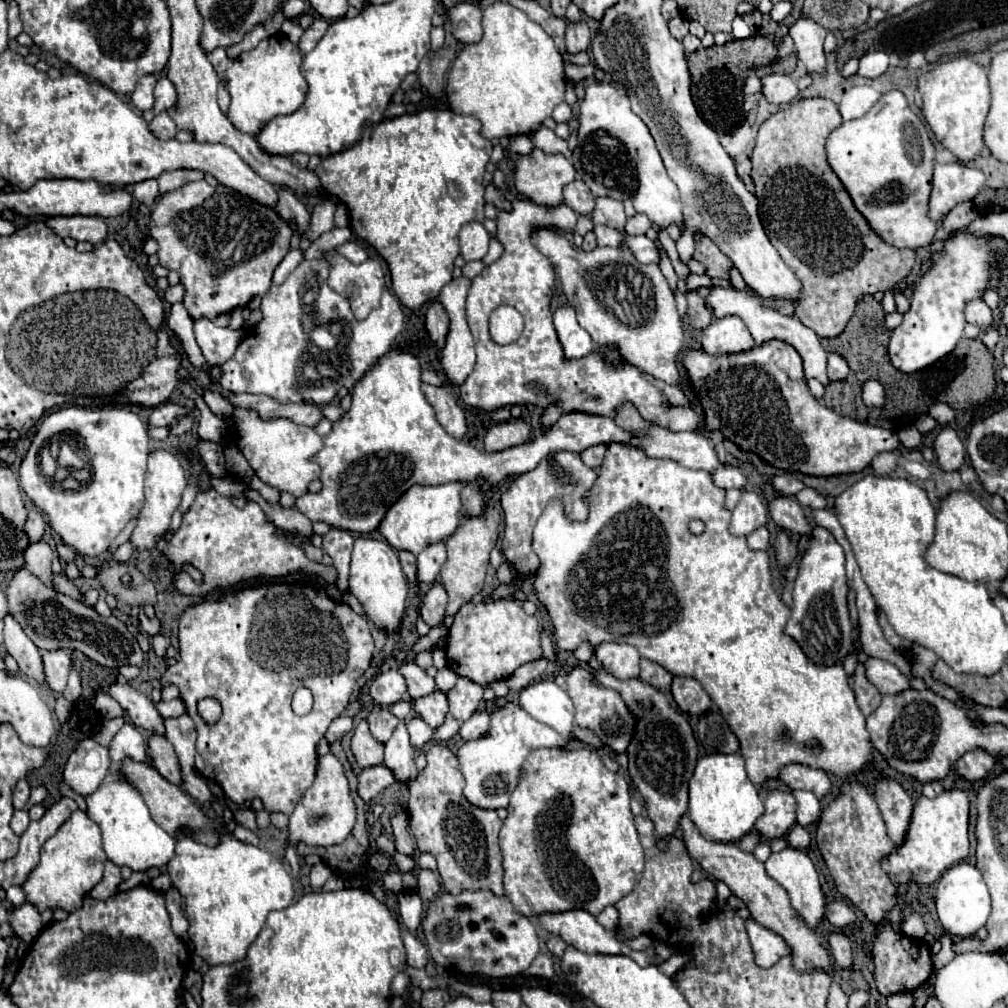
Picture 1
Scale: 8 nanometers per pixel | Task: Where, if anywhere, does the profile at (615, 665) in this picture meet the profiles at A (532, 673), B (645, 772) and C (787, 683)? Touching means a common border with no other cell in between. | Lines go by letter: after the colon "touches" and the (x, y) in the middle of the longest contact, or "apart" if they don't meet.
A: apart
B: touches (617, 678)
C: touches (621, 642)

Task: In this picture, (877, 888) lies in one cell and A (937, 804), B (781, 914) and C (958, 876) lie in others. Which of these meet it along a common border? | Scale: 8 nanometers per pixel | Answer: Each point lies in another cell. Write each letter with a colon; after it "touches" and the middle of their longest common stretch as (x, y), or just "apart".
A: touches (884, 870)
B: apart
C: apart

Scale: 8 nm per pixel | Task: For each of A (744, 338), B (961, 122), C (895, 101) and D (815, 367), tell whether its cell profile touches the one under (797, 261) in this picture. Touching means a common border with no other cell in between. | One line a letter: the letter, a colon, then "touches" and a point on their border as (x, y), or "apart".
A: apart
B: apart
C: touches (854, 203)
D: touches (807, 326)

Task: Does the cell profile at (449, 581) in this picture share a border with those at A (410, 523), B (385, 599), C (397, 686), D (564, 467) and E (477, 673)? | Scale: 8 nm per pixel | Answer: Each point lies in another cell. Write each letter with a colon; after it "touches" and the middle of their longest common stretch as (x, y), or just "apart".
A: touches (454, 531)
B: apart
C: apart
D: touches (502, 518)
E: touches (461, 606)

